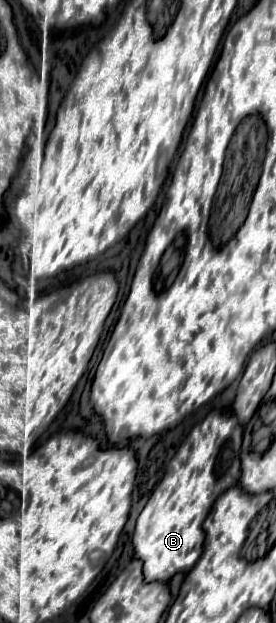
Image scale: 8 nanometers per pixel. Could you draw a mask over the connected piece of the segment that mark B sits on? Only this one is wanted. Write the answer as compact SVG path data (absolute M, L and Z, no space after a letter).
M212 412L190 431L170 461L170 469L166 470L162 481L152 491L146 507L136 519L134 529L134 553L140 561L144 561L144 579L146 581L170 581L170 577L178 571L190 571L194 563L200 559L204 545L204 517L212 507L212 501L224 489L238 483L240 477L240 445L242 445L242 427L232 413Z

